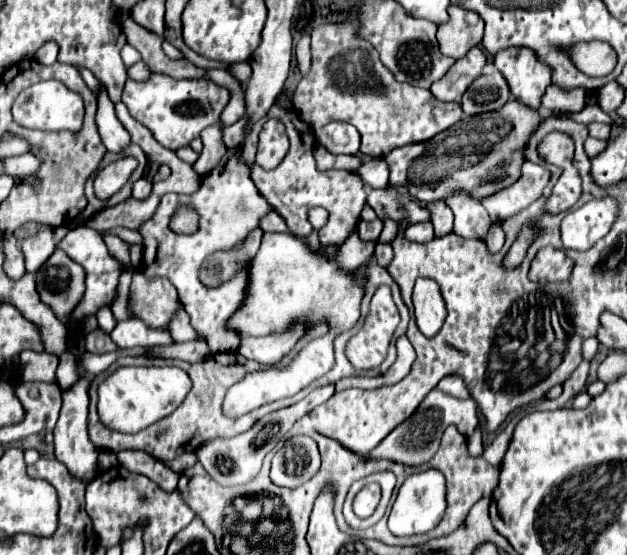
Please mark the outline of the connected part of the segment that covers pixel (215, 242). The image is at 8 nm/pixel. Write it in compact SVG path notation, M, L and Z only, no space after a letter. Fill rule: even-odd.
M227 148L221 164L201 180L195 194L165 194L155 214L139 228L139 234L143 238L143 273L148 278L167 277L175 284L175 288L179 288L179 300L183 302L183 308L191 318L191 326L203 336L213 354L235 352L239 346L239 332L229 328L229 320L247 298L251 260L245 260L243 266L217 288L209 288L199 280L203 260L219 250L237 250L237 246L243 244L251 230L259 228L261 218L271 210L273 206L259 194L253 180L249 178L249 166L241 158L241 150ZM179 204L193 204L199 210L199 232L181 236L169 230L169 216Z

